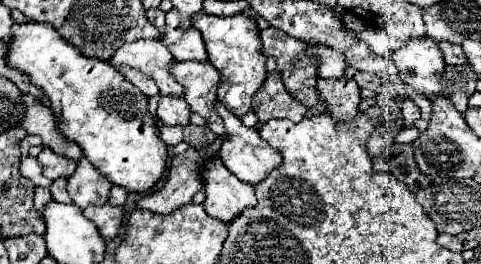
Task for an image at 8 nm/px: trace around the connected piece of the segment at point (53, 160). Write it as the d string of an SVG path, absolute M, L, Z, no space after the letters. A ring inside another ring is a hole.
M43 148L41 154L37 156L41 166L43 166L43 176L49 180L57 180L57 178L69 178L73 176L77 162L69 160L65 156L57 156L51 148Z

